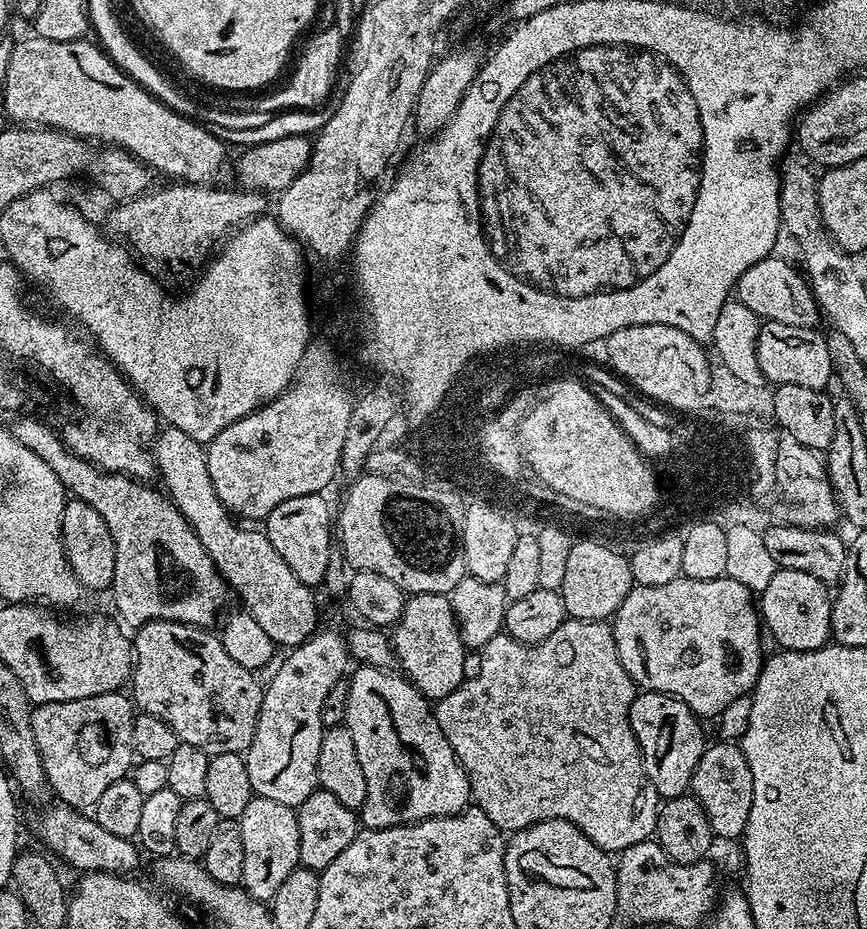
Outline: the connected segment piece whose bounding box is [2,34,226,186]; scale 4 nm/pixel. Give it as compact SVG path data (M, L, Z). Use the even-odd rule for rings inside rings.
M35 34L29 36L29 40L13 47L10 66L6 66L6 94L2 97L2 103L6 106L9 121L20 126L56 128L59 132L69 132L71 136L113 144L131 152L137 160L147 164L149 169L172 176L168 178L176 182L208 186L215 181L212 179L224 168L226 145L208 133L203 123L173 112L117 68L104 49L91 39L50 42L50 38Z

